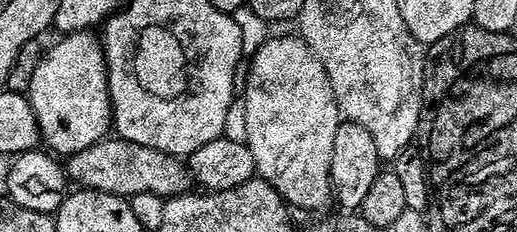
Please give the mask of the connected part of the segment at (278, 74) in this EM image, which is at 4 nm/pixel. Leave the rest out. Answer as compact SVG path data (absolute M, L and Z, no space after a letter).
M273 35L267 39L257 52L250 57L252 65L248 68L248 85L243 85L242 96L244 92L244 132L248 149L254 154L254 162L256 163L256 171L259 179L268 180L270 186L274 186L274 190L278 190L278 194L284 197L285 201L293 209L296 208L316 208L319 204L324 204L329 199L333 199L332 191L332 155L334 154L334 134L338 130L338 126L342 122L342 113L340 107L336 105L336 95L330 86L330 78L326 74L326 70L322 66L322 62L312 52L307 42L299 35L293 36L276 36Z

